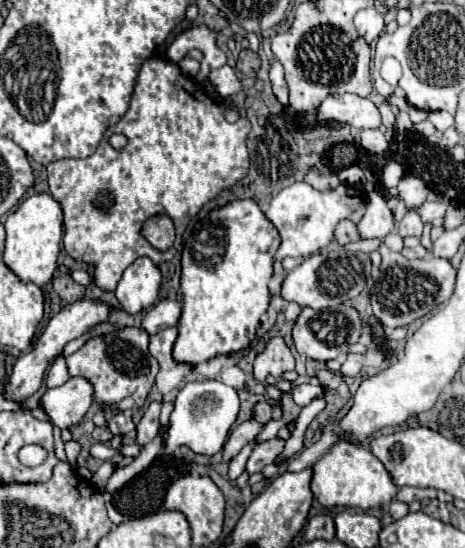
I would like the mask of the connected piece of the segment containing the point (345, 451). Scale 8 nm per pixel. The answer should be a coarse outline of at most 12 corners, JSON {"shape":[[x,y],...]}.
{"shape":[[341,439],[313,463],[323,507],[373,509],[397,493],[369,449]]}

